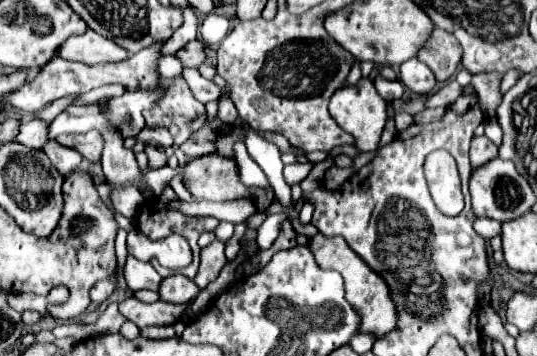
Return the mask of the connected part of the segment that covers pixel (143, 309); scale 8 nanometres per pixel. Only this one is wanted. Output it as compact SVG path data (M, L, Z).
M125 298L123 302L119 302L119 312L139 328L145 328L145 326L157 326L157 324L171 324L179 320L185 314L187 306L191 306L191 302L167 304L159 300L153 304L143 304L137 298Z

